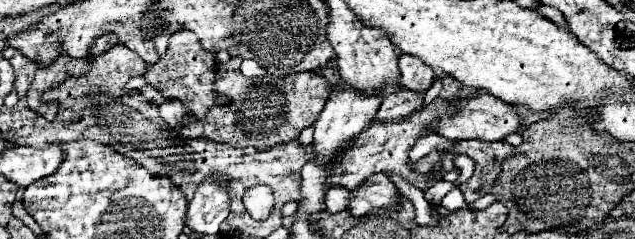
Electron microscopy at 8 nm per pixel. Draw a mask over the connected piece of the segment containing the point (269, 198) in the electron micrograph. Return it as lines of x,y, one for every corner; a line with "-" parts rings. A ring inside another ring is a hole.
253,185
249,191
245,191
243,203
245,203
245,209
249,211
249,215
253,215
257,221
263,221
271,215
271,211
275,207
273,191
269,185

